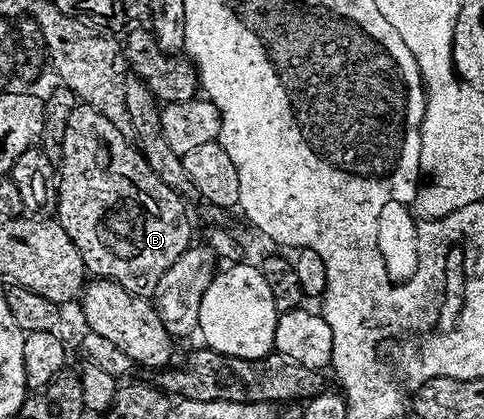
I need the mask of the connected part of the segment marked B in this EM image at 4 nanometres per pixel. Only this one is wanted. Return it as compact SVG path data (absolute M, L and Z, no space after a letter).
M78 103L70 116L64 117L65 133L59 145L59 183L55 188L57 223L67 230L85 259L88 271L102 280L113 280L134 298L149 298L159 286L159 278L189 247L193 224L189 221L186 201L155 174L139 151L138 145L119 131L103 114L89 104Z

